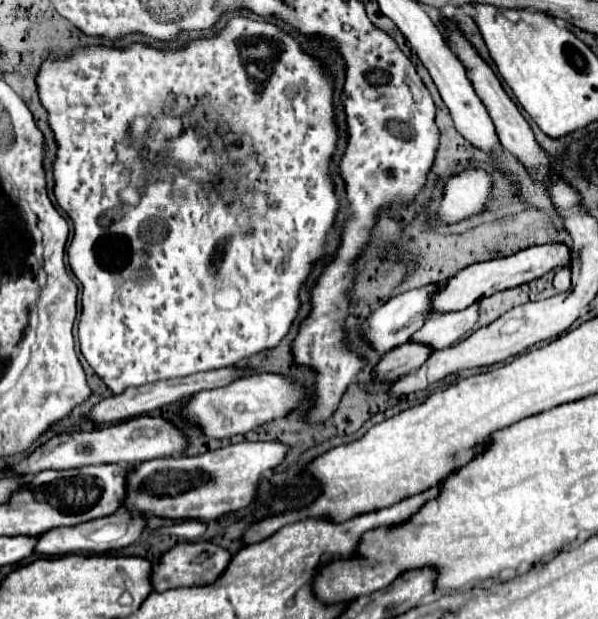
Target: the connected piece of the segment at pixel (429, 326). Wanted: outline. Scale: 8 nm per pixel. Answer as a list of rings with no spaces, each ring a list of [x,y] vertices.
[[[474,302],[472,306],[458,310],[458,312],[444,312],[428,318],[424,328],[420,328],[412,340],[416,342],[428,342],[434,350],[448,348],[450,344],[458,342],[466,332],[472,330],[472,326],[478,322],[480,306]]]

